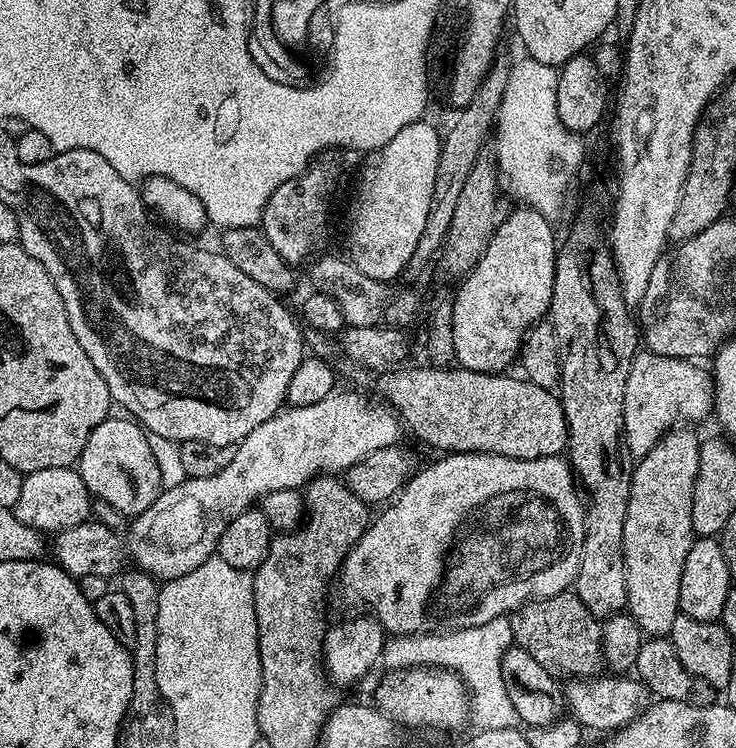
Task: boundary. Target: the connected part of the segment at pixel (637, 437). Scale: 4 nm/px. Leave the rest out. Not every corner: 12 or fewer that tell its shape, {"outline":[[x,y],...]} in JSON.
{"outline":[[637,351],[624,443],[646,455],[681,422],[713,415],[707,367]]}

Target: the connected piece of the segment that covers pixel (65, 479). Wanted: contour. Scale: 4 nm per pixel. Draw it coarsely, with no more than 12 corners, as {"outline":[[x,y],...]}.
{"outline":[[75,467],[24,476],[18,522],[55,534],[93,515]]}

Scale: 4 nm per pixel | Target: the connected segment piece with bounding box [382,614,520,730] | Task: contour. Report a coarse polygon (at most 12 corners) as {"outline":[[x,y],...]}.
{"outline":[[512,621],[384,641],[388,670],[427,666],[467,688],[480,730],[520,724],[502,682]]}

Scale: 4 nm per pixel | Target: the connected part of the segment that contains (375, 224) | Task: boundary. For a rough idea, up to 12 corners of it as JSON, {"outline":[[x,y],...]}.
{"outline":[[418,119],[363,157],[348,252],[392,282],[426,230],[441,133]]}

